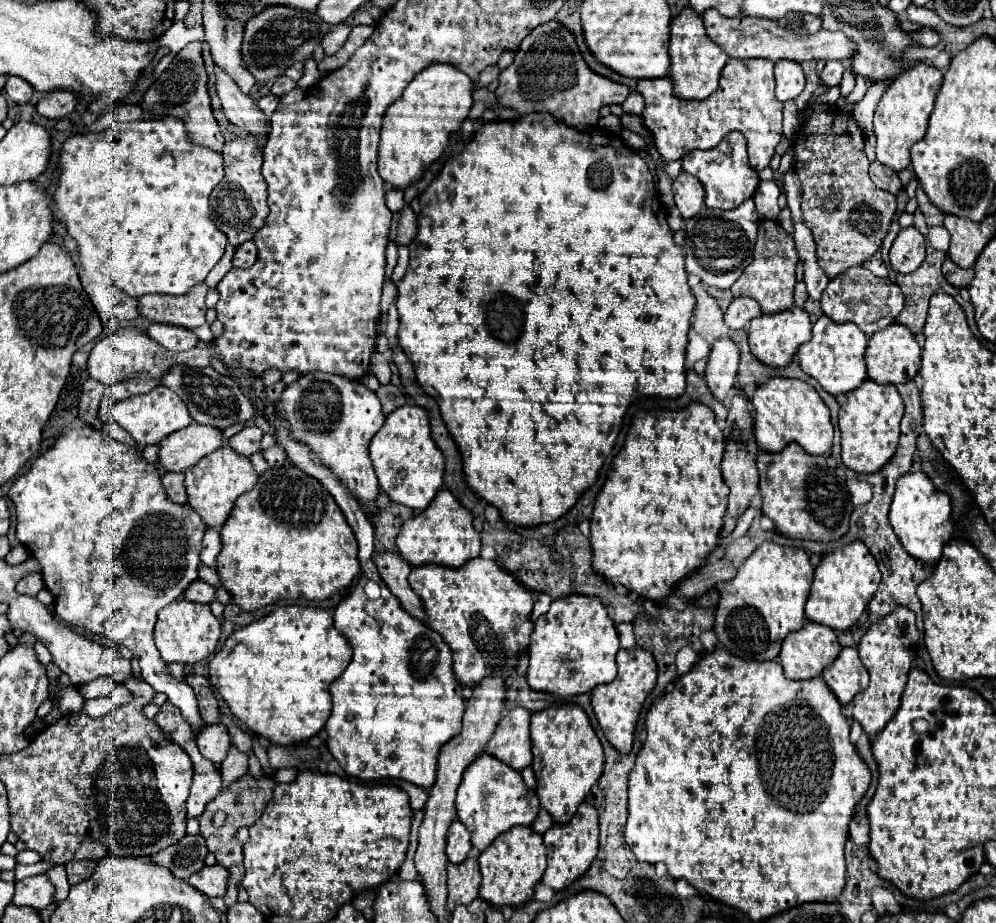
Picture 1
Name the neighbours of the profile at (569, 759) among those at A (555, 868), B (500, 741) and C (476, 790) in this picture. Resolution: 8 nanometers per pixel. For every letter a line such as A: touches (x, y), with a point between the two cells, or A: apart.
A: touches (573, 816)
B: touches (531, 739)
C: touches (538, 799)

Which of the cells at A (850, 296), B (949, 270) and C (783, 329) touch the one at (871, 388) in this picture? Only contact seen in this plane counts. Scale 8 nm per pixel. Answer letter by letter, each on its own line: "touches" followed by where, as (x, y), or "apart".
A: apart
B: apart
C: apart

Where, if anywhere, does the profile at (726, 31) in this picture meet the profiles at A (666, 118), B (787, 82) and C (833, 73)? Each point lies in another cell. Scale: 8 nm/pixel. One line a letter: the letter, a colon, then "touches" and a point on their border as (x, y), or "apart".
A: touches (752, 58)
B: touches (788, 59)
C: touches (837, 60)

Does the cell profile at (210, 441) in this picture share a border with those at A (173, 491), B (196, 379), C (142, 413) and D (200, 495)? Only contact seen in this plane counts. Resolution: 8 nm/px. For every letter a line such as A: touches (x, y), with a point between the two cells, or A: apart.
A: touches (174, 471)
B: touches (208, 424)
C: touches (175, 432)
D: touches (203, 457)

